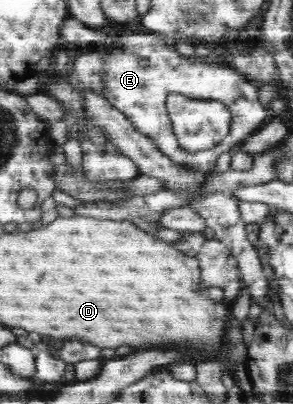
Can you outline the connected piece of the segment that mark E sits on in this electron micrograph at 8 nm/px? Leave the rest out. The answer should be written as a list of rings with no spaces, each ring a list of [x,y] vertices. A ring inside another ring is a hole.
[[[140,28],[138,33],[132,33],[132,35],[120,35],[116,37],[116,40],[118,41],[118,45],[115,49],[112,49],[106,53],[106,65],[104,65],[104,69],[102,69],[102,80],[104,80],[104,91],[102,91],[102,95],[117,109],[120,110],[131,122],[134,124],[134,127],[136,128],[136,131],[146,135],[146,137],[150,138],[150,140],[154,141],[154,144],[156,144],[156,148],[158,150],[162,151],[164,155],[167,155],[170,160],[174,161],[174,163],[180,164],[186,164],[186,166],[190,166],[192,168],[192,171],[195,171],[197,175],[200,177],[206,176],[210,173],[211,169],[214,169],[216,167],[216,161],[218,161],[218,156],[221,153],[224,153],[224,151],[232,151],[238,143],[244,143],[251,135],[254,133],[254,131],[257,131],[264,125],[264,119],[268,119],[268,117],[271,116],[271,112],[264,108],[262,106],[262,103],[258,100],[258,86],[256,86],[255,82],[252,82],[245,78],[245,75],[242,75],[241,73],[238,73],[235,68],[230,63],[220,64],[220,63],[188,63],[188,57],[180,55],[174,47],[176,47],[176,39],[180,41],[179,37],[174,37],[174,39],[164,39],[162,37],[162,33],[156,33],[149,30],[145,30],[143,28]],[[169,93],[180,93],[182,95],[186,95],[189,98],[194,99],[215,99],[216,101],[221,101],[228,107],[228,109],[231,111],[231,130],[228,132],[228,135],[224,137],[224,139],[219,143],[218,146],[212,147],[212,149],[203,149],[200,151],[200,154],[192,155],[190,153],[187,153],[186,150],[180,148],[178,145],[178,140],[176,139],[176,134],[173,132],[173,125],[170,121],[170,114],[168,113],[167,107],[165,106],[166,98]]]

